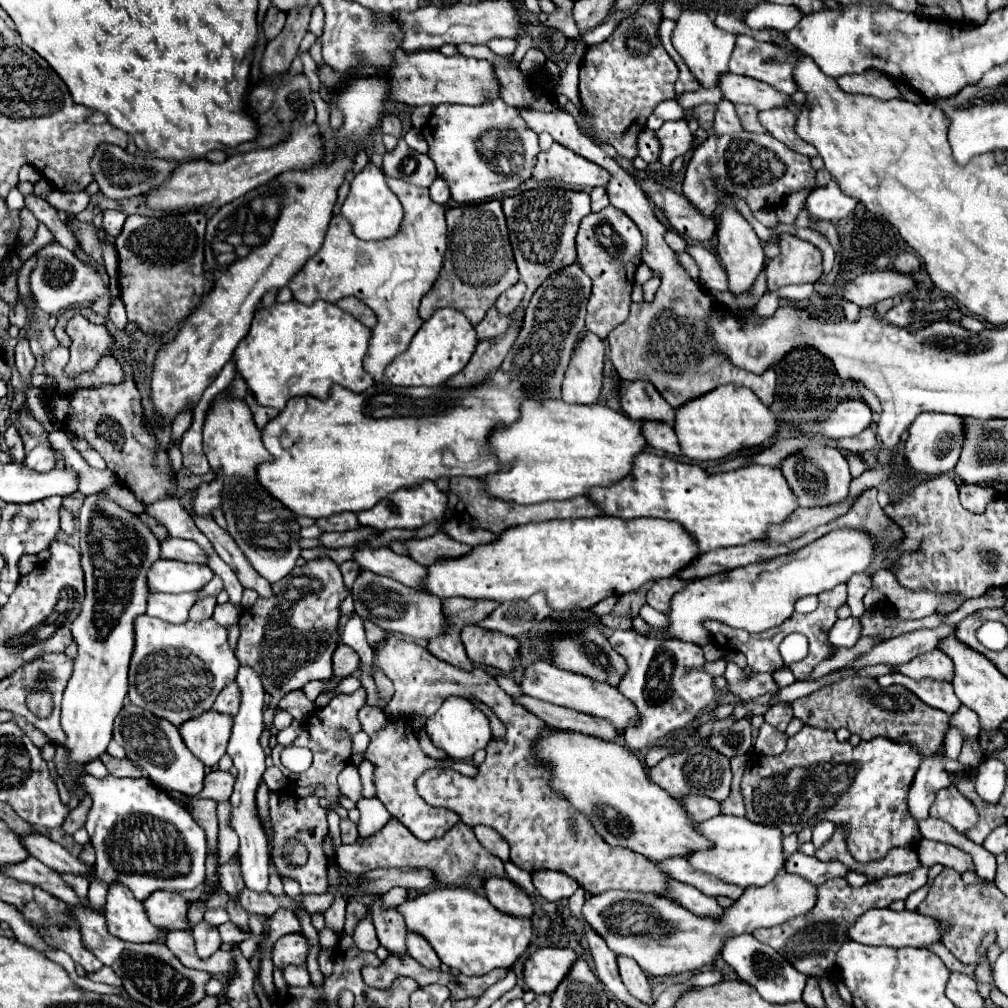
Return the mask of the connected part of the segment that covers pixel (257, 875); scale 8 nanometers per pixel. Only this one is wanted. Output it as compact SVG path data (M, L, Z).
M240 666L236 684L240 686L242 700L240 700L240 710L234 718L234 728L232 736L228 742L228 756L234 760L234 766L238 768L238 778L234 786L234 794L230 798L232 810L230 810L230 828L238 834L240 838L240 862L242 862L242 878L248 888L256 892L264 892L268 888L268 840L266 832L260 824L258 812L256 812L256 790L262 782L262 774L266 770L264 764L264 750L260 746L260 734L262 734L262 708L264 708L264 688L260 682L260 676L248 668Z

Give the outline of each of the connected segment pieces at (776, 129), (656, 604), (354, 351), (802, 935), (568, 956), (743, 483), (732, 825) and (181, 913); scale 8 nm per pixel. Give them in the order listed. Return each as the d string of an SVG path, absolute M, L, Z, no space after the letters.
M774 108L774 110L764 110L760 112L760 122L762 126L780 142L784 142L790 150L796 150L798 154L804 154L808 158L818 156L816 148L812 148L808 142L804 142L794 126L796 126L796 116L786 110L786 108Z
M668 578L668 580L658 580L654 582L654 586L648 590L646 594L646 604L652 606L654 610L666 614L668 612L668 604L672 600L672 596L676 592L680 592L680 588L684 588L684 584L688 584L688 580L680 580L680 578Z
M290 300L254 312L252 326L238 344L232 362L258 404L284 410L286 402L294 396L328 396L332 384L340 384L352 392L370 388L374 378L362 368L368 340L370 330L336 304L316 300L306 306Z
M920 866L916 868L916 872L908 872L904 876L890 876L866 882L862 888L852 888L844 878L832 878L818 886L818 902L808 914L792 918L774 928L760 928L754 932L754 938L780 952L780 956L784 956L802 974L830 976L836 962L836 952L840 950L840 944L848 940L848 928L862 916L862 912L872 908L888 908L888 904L894 900L906 900L908 894L922 888L926 882L926 866Z
M538 948L524 964L524 982L534 994L552 994L578 960L570 948Z
M648 452L636 456L634 468L624 480L610 488L592 488L588 498L598 504L606 516L676 520L698 540L700 552L764 540L770 526L782 524L798 508L798 500L788 488L780 468L752 464L708 476L704 468L696 464L684 464L670 456Z
M720 814L712 820L706 820L698 826L698 832L712 840L716 846L706 852L694 852L688 856L688 862L708 872L728 884L738 884L742 888L750 886L766 886L776 878L776 874L784 868L784 850L782 850L782 832L780 828L768 828L764 824L752 824L746 818Z
M158 890L148 900L144 900L144 908L154 926L172 930L190 930L192 924L188 920L190 902L178 892Z

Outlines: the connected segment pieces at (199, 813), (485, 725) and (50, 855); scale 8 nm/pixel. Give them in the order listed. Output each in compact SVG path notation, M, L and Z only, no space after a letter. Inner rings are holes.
M192 800L188 804L188 812L204 828L204 834L206 834L206 840L208 840L208 854L218 854L216 802L212 802L212 800Z
M448 698L440 710L430 716L426 720L426 732L428 736L432 738L432 742L442 748L450 758L454 760L470 760L472 754L480 748L484 748L490 738L492 738L492 732L490 732L490 720L484 718L484 712L474 708L474 704L466 698Z
M32 834L26 842L22 840L22 844L26 846L26 850L38 858L40 862L44 862L48 868L56 870L58 874L64 874L64 872L76 872L76 874L84 874L90 878L92 882L92 876L94 876L94 866L88 866L84 862L80 862L80 858L72 856L66 848L62 848L58 842L52 842L48 836L42 836L42 834Z

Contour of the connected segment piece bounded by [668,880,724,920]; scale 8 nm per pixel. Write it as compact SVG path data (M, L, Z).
M668 880L668 892L670 896L684 908L688 908L696 916L708 916L708 918L720 918L724 916L724 908L716 902L716 898L702 894L690 884L682 884L678 880Z

